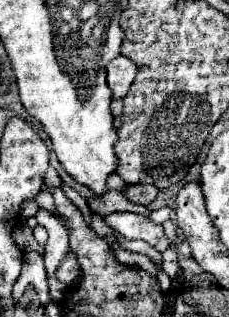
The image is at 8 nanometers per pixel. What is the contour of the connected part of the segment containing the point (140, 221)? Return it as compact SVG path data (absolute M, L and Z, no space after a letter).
M111 212L111 214L105 216L105 222L115 232L119 232L125 240L141 238L141 240L149 242L153 248L157 248L159 252L165 252L169 248L169 244L171 244L171 240L163 232L163 226L153 224L143 214L135 214L135 212Z

